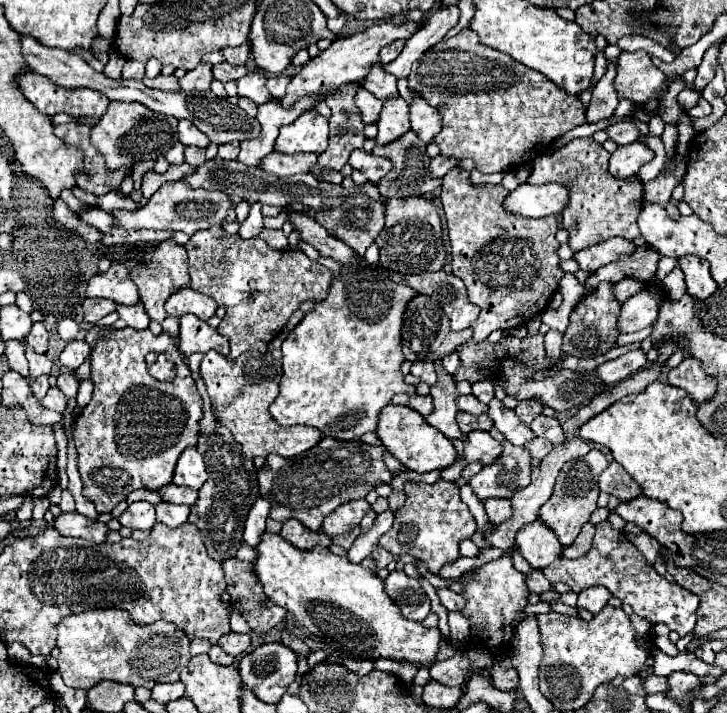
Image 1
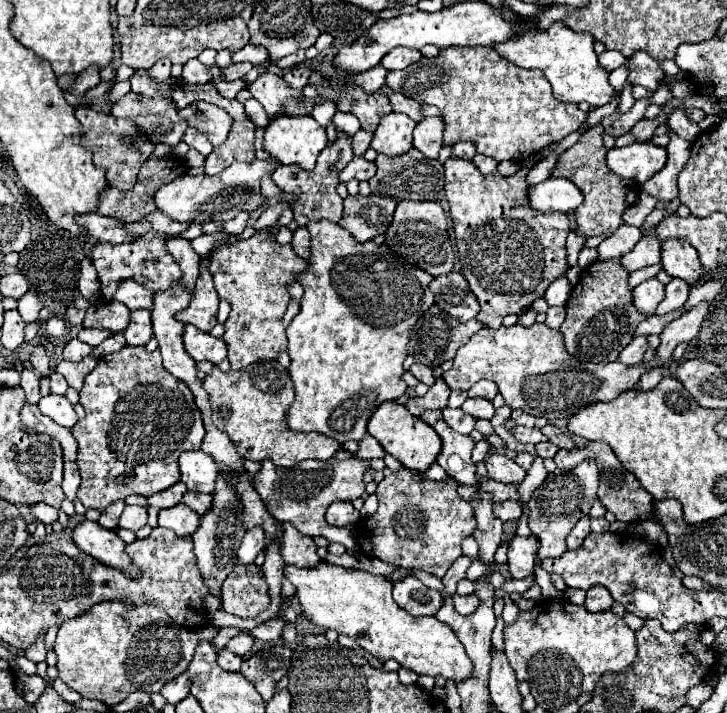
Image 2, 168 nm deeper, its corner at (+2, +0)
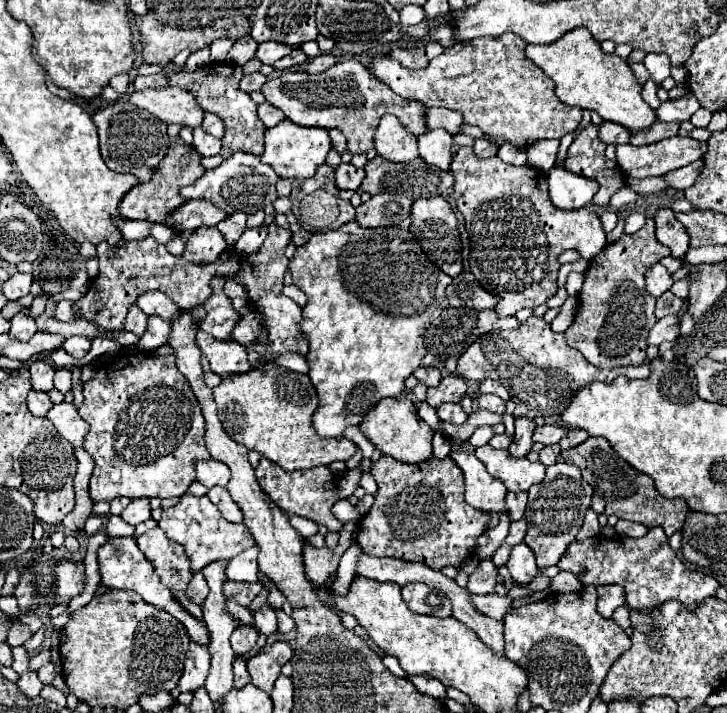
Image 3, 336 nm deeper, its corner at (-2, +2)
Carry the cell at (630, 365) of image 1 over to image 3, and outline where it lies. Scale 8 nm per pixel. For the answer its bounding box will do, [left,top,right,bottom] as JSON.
[648,316,680,344]

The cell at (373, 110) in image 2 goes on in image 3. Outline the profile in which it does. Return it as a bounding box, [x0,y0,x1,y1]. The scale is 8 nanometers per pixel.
[262,58,428,154]

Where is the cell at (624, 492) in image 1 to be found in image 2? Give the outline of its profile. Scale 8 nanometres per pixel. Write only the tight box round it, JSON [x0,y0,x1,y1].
[554,442,654,522]

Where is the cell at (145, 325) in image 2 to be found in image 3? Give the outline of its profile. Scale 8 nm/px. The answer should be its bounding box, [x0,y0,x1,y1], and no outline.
[138,316,170,352]

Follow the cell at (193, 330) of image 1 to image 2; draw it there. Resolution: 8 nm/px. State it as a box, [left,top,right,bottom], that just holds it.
[184,324,230,370]

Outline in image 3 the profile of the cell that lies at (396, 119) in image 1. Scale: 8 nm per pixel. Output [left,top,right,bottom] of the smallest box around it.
[374,114,418,162]

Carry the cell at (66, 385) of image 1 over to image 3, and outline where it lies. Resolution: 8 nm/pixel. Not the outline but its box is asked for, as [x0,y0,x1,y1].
[54,368,70,394]

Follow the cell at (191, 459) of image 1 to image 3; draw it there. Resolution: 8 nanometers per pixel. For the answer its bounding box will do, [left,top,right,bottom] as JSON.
[196,460,230,488]

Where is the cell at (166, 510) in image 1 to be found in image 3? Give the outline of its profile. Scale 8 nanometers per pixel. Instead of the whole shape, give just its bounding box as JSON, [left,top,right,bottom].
[158,494,256,574]

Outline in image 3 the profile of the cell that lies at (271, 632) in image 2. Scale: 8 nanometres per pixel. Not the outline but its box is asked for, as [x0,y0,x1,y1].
[254,604,276,636]

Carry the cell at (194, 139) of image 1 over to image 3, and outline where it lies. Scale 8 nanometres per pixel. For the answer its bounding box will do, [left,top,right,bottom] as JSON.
[192,128,220,156]

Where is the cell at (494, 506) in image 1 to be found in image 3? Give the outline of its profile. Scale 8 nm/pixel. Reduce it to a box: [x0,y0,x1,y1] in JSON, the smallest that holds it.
[506,492,526,520]

